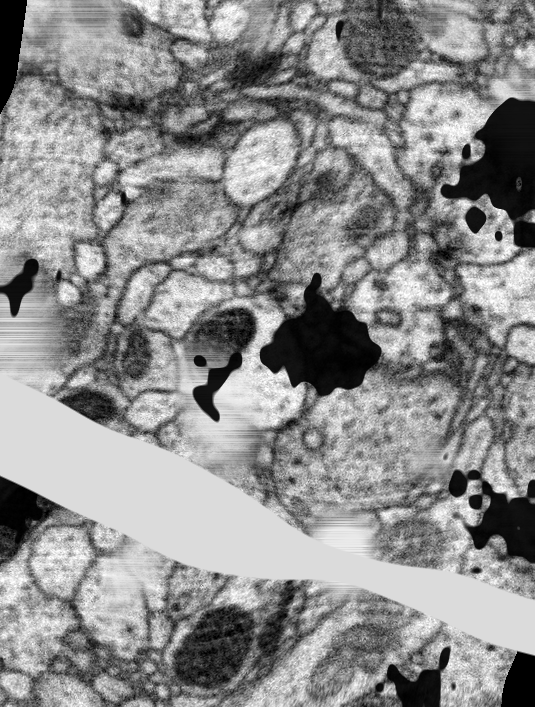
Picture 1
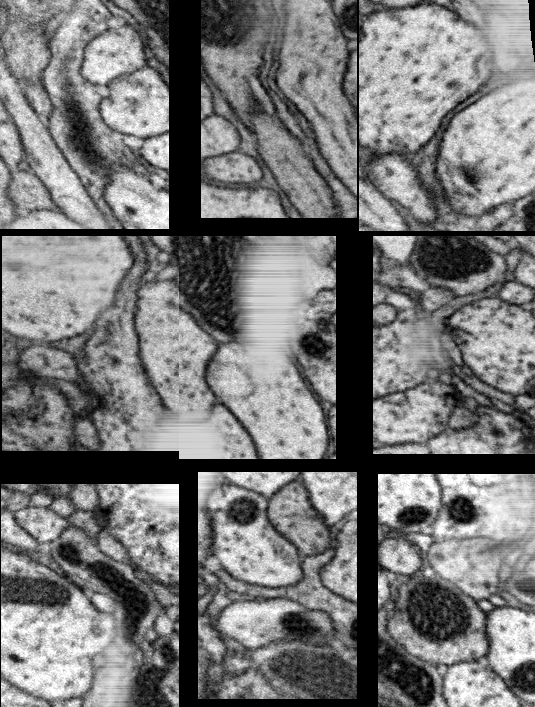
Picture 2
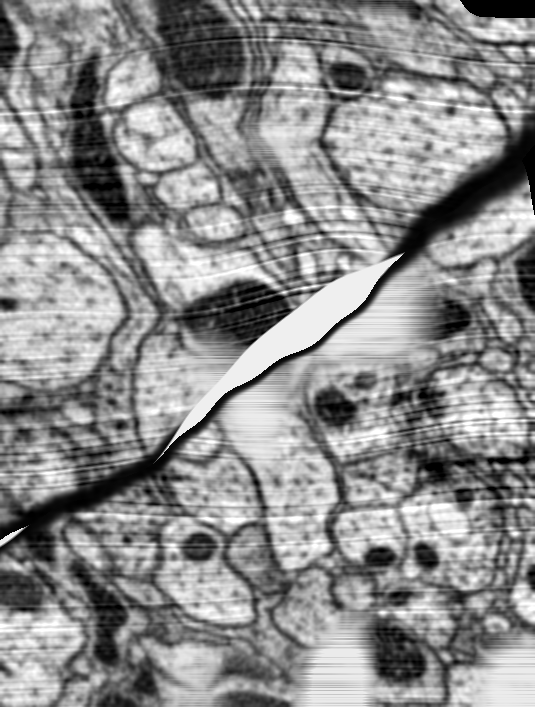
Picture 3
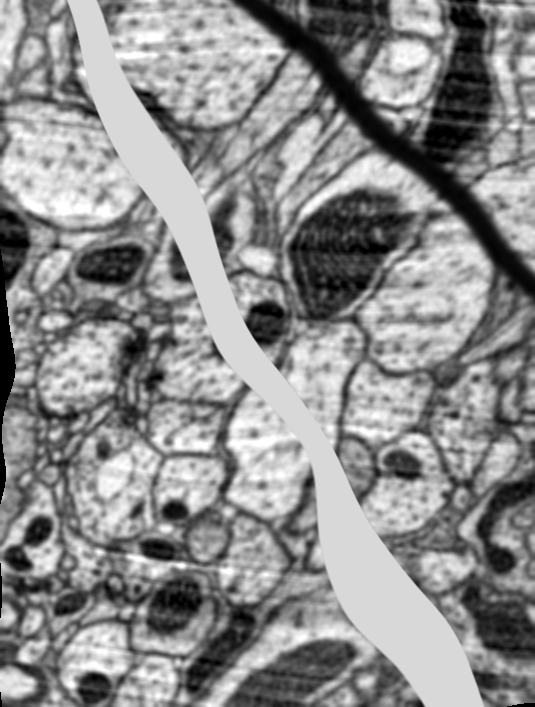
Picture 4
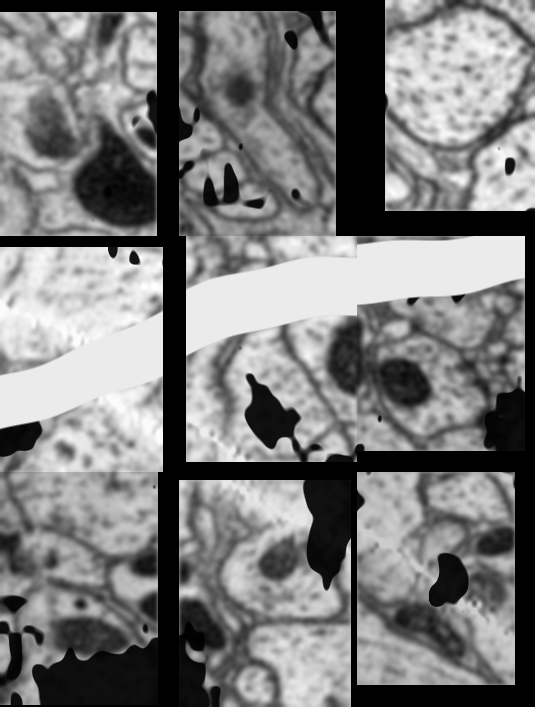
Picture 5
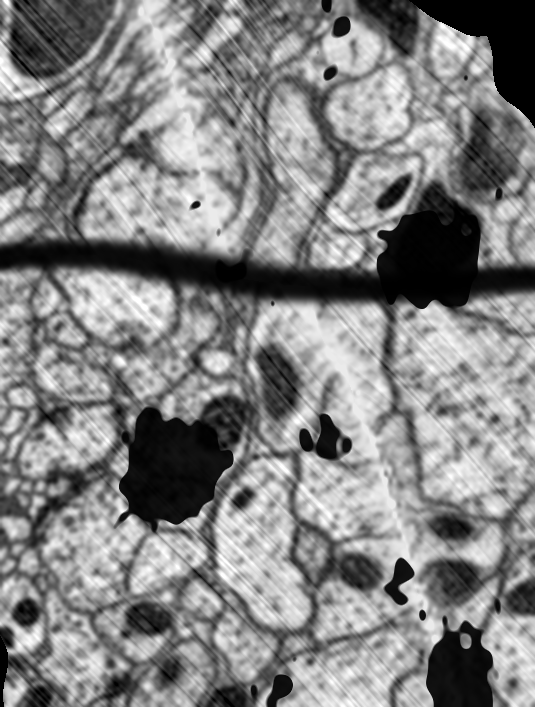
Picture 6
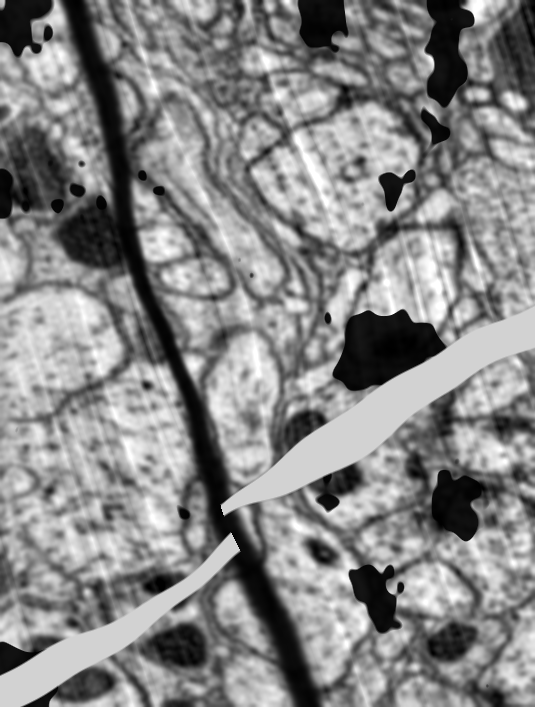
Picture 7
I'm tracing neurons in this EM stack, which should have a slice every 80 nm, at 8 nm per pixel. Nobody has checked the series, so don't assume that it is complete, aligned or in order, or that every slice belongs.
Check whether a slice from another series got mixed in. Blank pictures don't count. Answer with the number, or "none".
1

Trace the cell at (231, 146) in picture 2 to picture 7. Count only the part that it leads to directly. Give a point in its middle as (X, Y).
(162, 243)

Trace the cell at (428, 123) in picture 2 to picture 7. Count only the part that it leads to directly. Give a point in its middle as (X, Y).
(301, 179)

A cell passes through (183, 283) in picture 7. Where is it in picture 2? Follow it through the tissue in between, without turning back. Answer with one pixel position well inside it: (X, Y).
(238, 168)

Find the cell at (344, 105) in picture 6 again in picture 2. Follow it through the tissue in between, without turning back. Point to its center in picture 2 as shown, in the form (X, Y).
(120, 52)

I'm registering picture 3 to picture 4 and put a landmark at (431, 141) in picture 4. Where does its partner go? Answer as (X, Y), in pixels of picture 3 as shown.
(126, 211)

